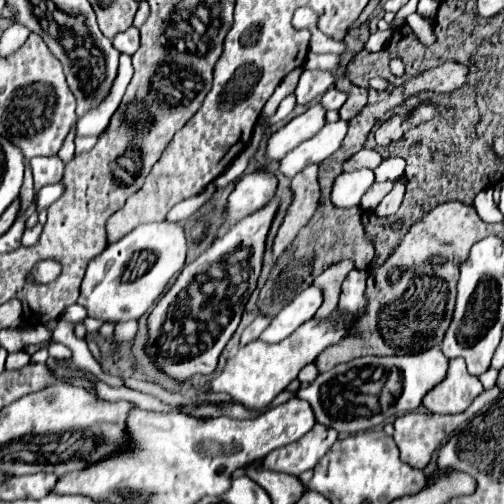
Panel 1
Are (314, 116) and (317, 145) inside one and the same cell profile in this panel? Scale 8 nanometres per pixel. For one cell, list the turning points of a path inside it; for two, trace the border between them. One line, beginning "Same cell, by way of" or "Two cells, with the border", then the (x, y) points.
Two cells, with the border (277, 163), (304, 140), (309, 140), (312, 136), (315, 136), (325, 124)

